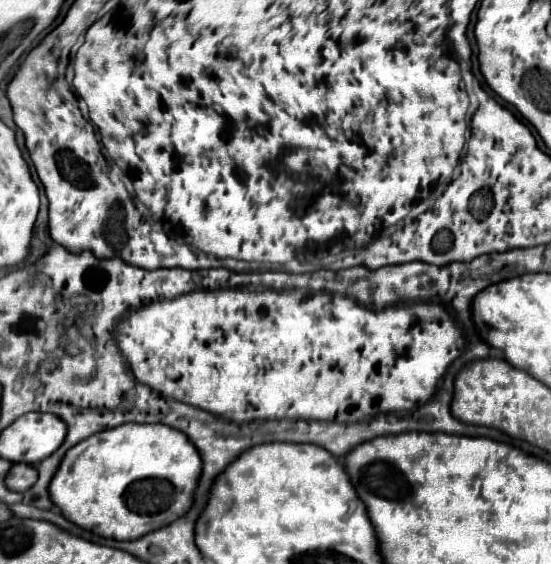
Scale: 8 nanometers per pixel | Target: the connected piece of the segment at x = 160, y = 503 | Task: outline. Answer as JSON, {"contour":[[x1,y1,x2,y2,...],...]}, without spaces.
{"contour":[[127,422,67,450,49,494,61,514,79,528,103,538,137,540,187,512,199,474,199,452,183,432,165,424]]}

